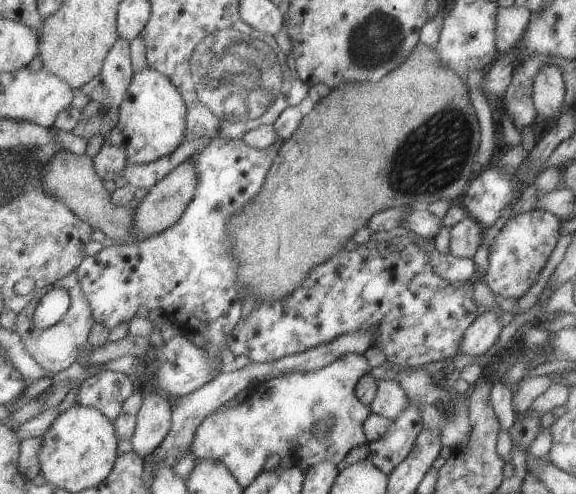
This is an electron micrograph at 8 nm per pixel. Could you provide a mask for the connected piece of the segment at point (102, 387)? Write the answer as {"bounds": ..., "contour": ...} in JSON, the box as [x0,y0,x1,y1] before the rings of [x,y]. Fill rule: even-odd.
{"bounds":[75,370,138,421],"contour":[[[103,370],[82,382],[75,404],[99,409],[114,421],[125,400],[137,391],[138,382],[134,378],[121,372]]]}

